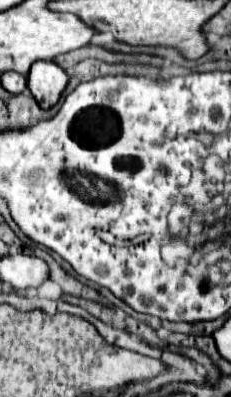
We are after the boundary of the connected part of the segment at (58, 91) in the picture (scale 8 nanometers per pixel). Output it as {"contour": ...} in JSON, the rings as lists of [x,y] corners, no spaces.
{"contour":[[[36,61],[28,73],[28,89],[38,105],[48,111],[58,103],[68,79],[68,73],[54,61]]]}

